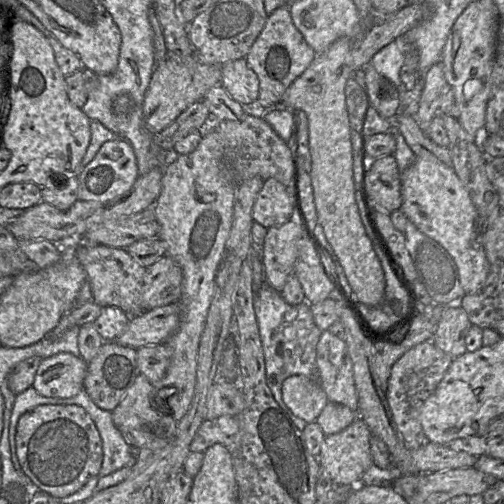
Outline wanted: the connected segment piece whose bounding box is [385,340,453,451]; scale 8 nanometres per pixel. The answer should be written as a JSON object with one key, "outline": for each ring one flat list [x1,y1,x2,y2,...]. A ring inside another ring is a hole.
{"outline":[[429,340,411,347,391,368,385,394,393,421,403,437,405,448,410,451,426,442,419,420,420,409,443,378,452,359]]}

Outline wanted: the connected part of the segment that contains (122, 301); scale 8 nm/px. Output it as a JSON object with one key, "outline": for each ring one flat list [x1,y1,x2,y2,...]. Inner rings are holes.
{"outline":[[77,245,76,255,86,272,95,303,102,307,116,306,131,317,144,312,142,287,146,268,139,265,126,249,107,245]]}

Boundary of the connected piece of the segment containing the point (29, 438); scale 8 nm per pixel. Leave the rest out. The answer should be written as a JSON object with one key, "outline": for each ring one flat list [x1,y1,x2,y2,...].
{"outline":[[40,405,24,413,16,427,16,455,34,490,55,499,65,498,97,476,102,463,102,442,88,413,78,405]]}

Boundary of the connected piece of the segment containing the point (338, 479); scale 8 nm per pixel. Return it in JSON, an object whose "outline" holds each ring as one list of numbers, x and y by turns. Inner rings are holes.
{"outline":[[359,416,342,431,325,435,317,459,321,470,335,485,360,485,363,474,373,464,370,435,367,425]]}

